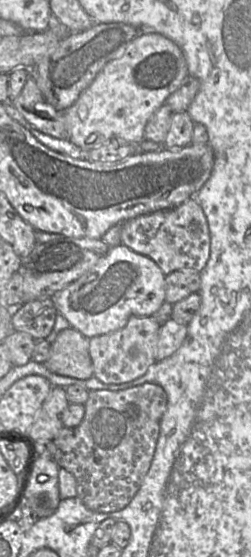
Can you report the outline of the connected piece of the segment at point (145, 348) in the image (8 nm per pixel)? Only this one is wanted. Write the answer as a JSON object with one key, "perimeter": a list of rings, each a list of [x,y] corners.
{"perimeter":[[[153,316],[131,317],[126,325],[114,332],[94,336],[89,339],[89,353],[93,364],[94,375],[105,384],[121,384],[143,376],[148,368],[156,363],[156,344],[160,325]]]}

